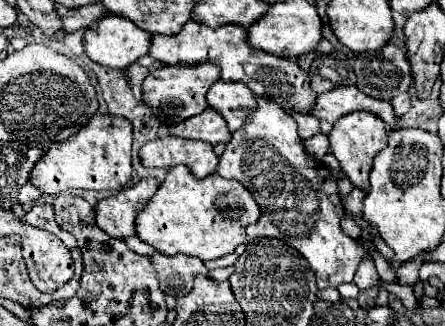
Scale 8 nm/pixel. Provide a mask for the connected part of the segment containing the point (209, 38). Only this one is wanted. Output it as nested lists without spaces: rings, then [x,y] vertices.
[[[188,21],[176,35],[152,35],[148,55],[166,65],[198,65],[198,63],[214,63],[222,71],[224,81],[240,81],[252,89],[254,95],[268,95],[276,103],[280,103],[286,111],[292,107],[310,113],[316,93],[310,87],[308,75],[290,59],[268,55],[260,49],[252,49],[248,45],[248,35],[244,27],[224,25],[224,27],[204,27],[196,21]]]

